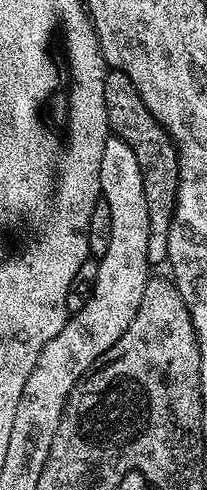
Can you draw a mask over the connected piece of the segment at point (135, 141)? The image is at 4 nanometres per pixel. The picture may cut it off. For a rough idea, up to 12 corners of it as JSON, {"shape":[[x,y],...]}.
{"shape":[[122,70],[107,73],[113,137],[140,160],[148,260],[165,263],[178,149]]}

